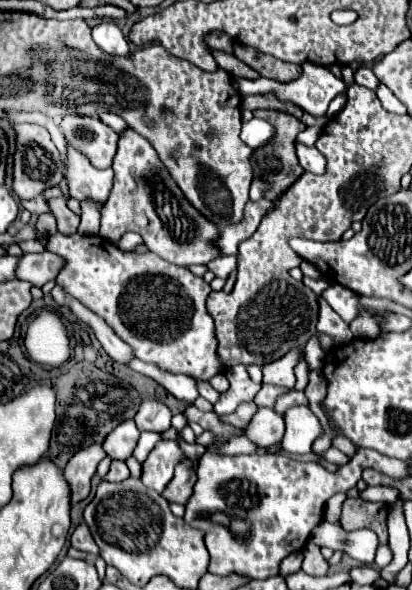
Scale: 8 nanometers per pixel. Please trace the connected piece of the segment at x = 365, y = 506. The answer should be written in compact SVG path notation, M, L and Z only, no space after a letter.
M347 497L343 503L343 513L341 513L341 523L343 529L347 531L357 531L357 529L371 529L379 537L379 545L387 545L387 511L383 509L381 503L365 501L361 497L353 499Z

